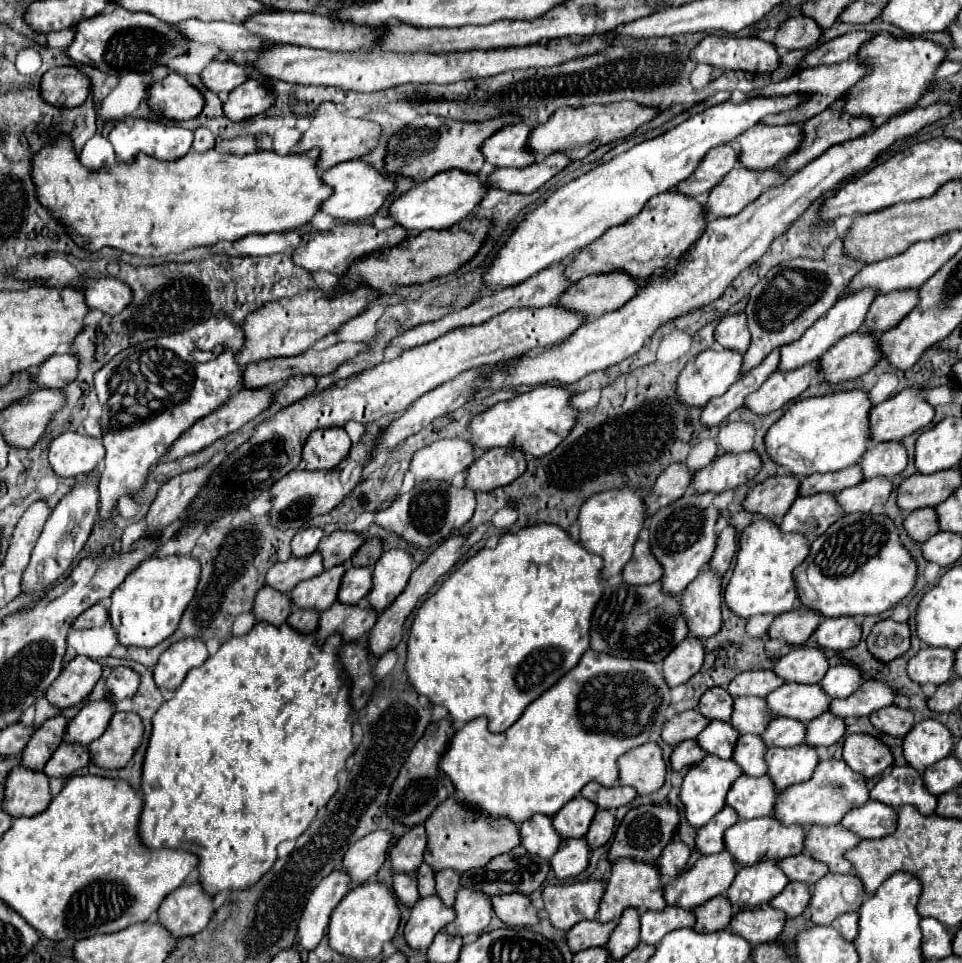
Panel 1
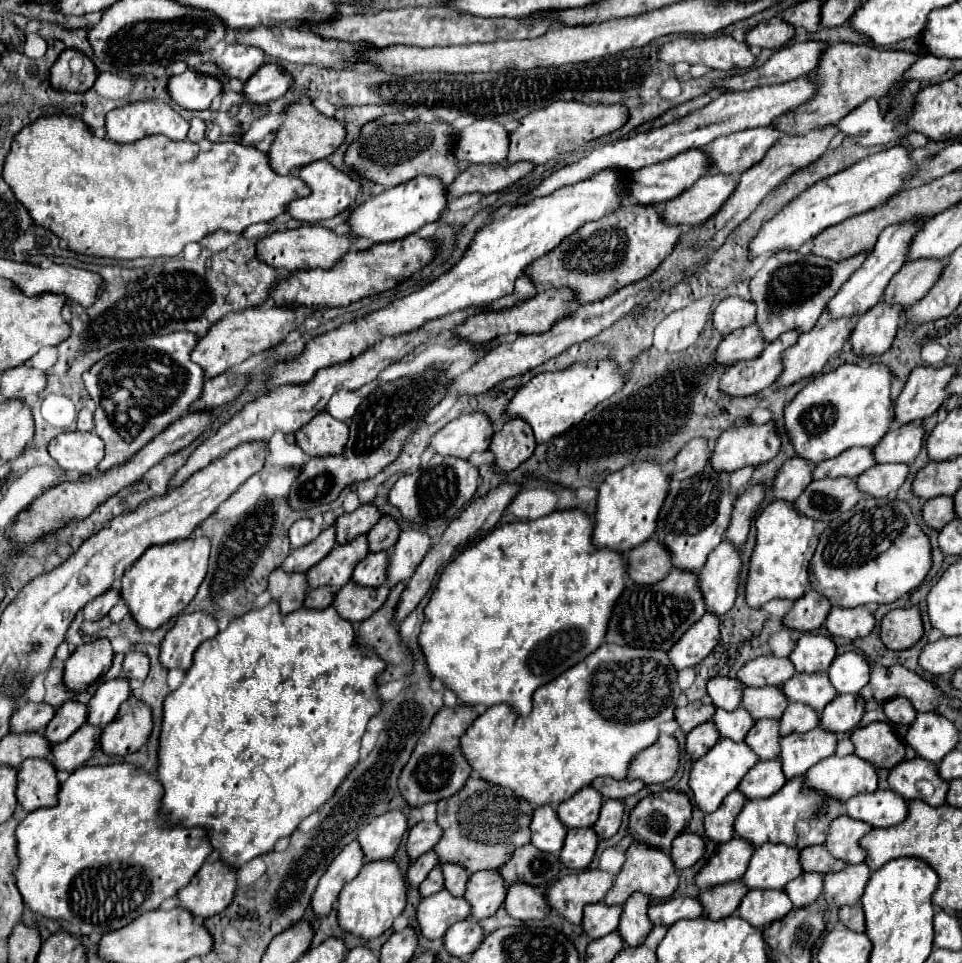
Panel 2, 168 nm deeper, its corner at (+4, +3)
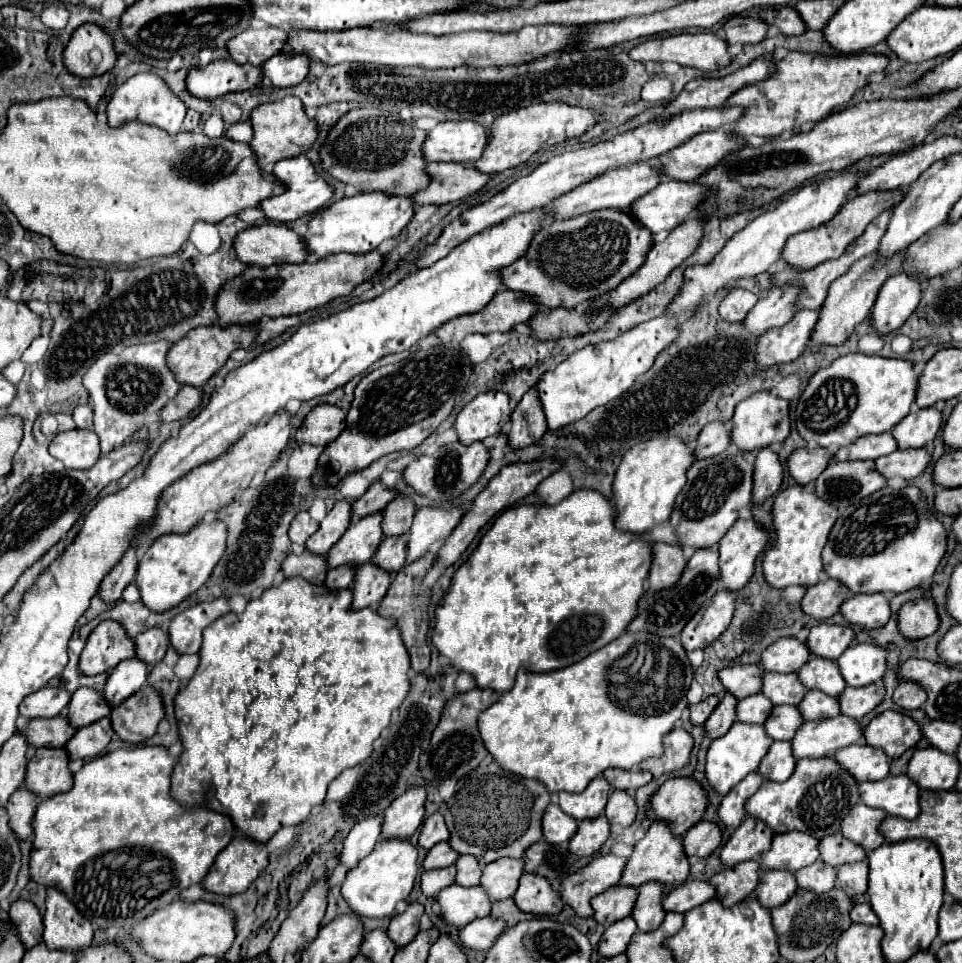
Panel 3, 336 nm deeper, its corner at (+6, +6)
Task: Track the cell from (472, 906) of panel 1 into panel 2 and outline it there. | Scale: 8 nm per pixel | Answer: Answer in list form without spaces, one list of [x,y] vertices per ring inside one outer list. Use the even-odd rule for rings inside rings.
[[[478,871],[470,875],[466,899],[472,903],[472,915],[470,919],[486,919],[494,915],[500,905],[504,903],[508,893],[508,885],[504,883],[502,875],[498,871]]]

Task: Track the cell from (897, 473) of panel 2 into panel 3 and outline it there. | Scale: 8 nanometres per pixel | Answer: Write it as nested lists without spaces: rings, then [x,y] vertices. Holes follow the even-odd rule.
[[[896,450],[888,456],[880,456],[876,460],[876,468],[878,472],[882,472],[882,476],[886,476],[886,480],[890,478],[904,478],[904,480],[912,480],[918,474],[922,474],[922,470],[926,468],[926,464],[930,462],[930,452],[928,450]]]

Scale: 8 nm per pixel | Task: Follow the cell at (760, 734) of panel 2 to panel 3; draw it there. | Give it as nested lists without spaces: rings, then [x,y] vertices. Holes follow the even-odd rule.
[[[774,706],[768,720],[764,722],[764,728],[766,736],[772,740],[792,740],[800,724],[802,718],[796,706]]]

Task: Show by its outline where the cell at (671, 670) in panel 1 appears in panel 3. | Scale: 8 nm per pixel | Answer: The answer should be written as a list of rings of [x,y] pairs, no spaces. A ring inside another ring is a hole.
[[[720,590],[684,626],[680,634],[682,648],[686,648],[686,652],[692,652],[712,644],[728,628],[732,612],[734,612],[734,594],[728,590]]]

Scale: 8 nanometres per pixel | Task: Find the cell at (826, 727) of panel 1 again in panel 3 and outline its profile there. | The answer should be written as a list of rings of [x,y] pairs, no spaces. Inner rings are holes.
[[[870,684],[866,688],[844,688],[844,692],[838,696],[840,714],[860,720],[882,702],[882,696],[884,696],[884,686]]]

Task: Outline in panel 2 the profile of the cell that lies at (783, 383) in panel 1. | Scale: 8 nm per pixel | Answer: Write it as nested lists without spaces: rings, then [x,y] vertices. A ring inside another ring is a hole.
[[[824,311],[824,315],[820,315],[816,327],[808,333],[802,333],[798,337],[798,343],[794,347],[790,347],[786,353],[784,353],[784,371],[782,375],[778,377],[776,385],[778,387],[786,387],[786,385],[792,385],[804,377],[810,377],[810,375],[818,375],[822,373],[822,367],[826,365],[826,361],[836,355],[846,343],[848,343],[848,337],[854,329],[854,321],[852,317],[840,317],[840,319],[832,319],[828,315],[828,311]]]

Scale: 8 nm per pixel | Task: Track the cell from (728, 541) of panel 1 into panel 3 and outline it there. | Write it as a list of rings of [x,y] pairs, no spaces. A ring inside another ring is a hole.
[[[760,450],[754,464],[754,496],[752,504],[760,504],[770,498],[782,484],[782,466],[778,454],[772,450]]]

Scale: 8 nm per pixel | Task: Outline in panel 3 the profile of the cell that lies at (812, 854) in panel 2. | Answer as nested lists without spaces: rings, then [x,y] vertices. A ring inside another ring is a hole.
[[[830,834],[818,842],[820,858],[824,864],[840,868],[846,862],[858,862],[864,858],[864,850],[858,844],[852,844],[840,834]]]

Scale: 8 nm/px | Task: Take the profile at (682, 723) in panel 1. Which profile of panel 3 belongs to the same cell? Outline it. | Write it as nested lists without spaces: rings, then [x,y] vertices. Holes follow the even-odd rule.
[[[708,696],[708,698],[700,700],[698,704],[690,704],[688,706],[690,722],[696,726],[702,726],[706,722],[706,718],[712,714],[712,710],[716,708],[716,704],[718,704],[718,696]]]

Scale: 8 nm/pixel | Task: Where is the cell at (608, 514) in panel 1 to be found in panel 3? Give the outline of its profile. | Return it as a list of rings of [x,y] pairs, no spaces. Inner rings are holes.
[[[670,436],[670,438],[652,438],[648,442],[636,444],[630,448],[612,482],[612,504],[616,508],[614,524],[618,530],[632,532],[632,534],[646,534],[654,526],[666,522],[672,512],[672,504],[686,484],[686,470],[692,464],[694,456],[688,450],[688,446]]]

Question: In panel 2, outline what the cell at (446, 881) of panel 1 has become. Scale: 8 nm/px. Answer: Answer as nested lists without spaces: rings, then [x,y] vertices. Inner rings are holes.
[[[444,863],[442,865],[444,871],[444,881],[446,881],[446,889],[454,895],[454,897],[462,897],[466,891],[466,883],[470,879],[470,873],[456,863]]]

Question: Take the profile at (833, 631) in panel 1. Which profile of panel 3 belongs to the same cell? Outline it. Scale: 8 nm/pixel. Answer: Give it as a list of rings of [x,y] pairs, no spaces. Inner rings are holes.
[[[858,594],[844,600],[840,614],[852,626],[864,630],[882,628],[890,618],[890,606],[886,594]]]

